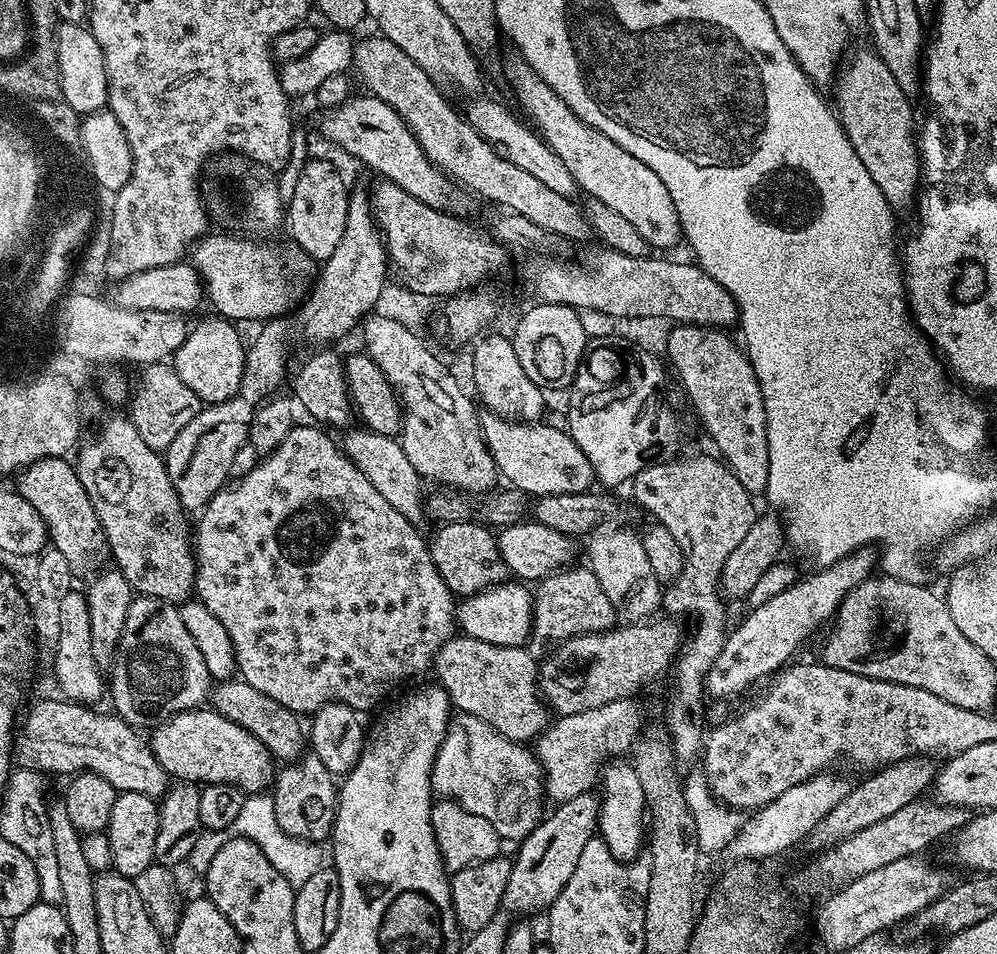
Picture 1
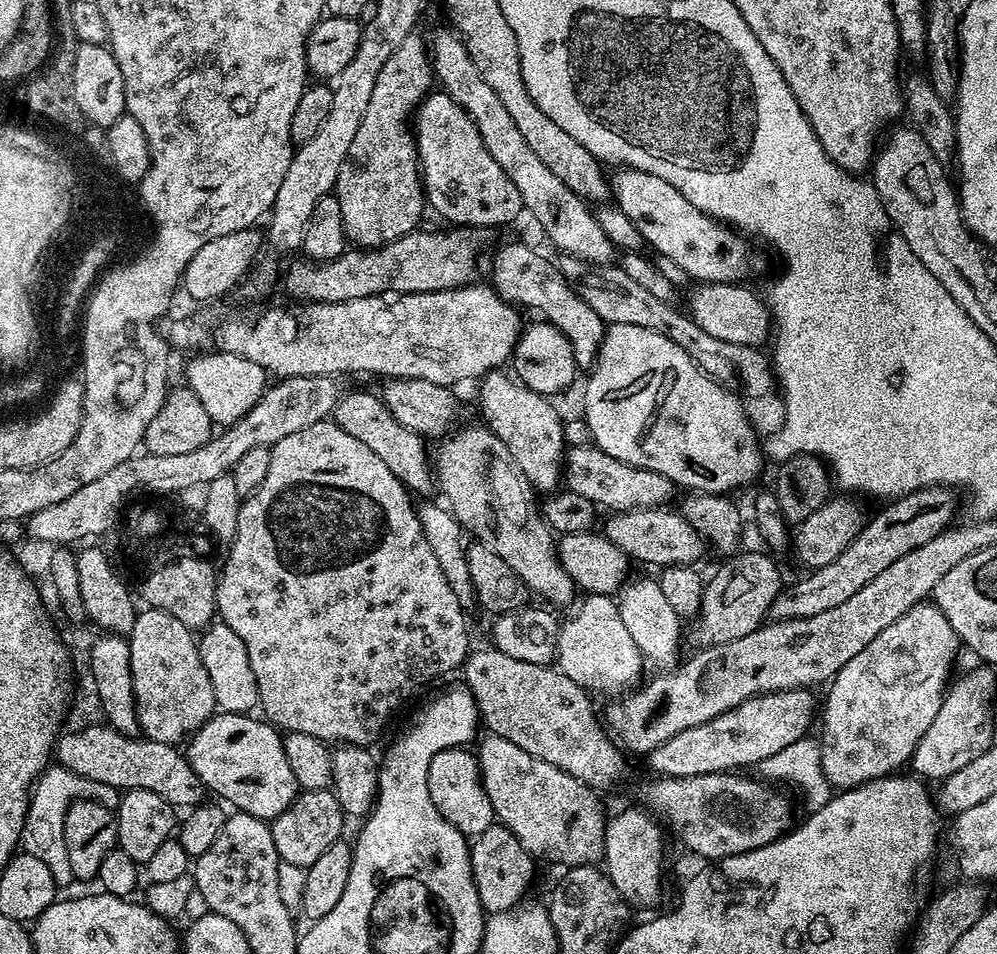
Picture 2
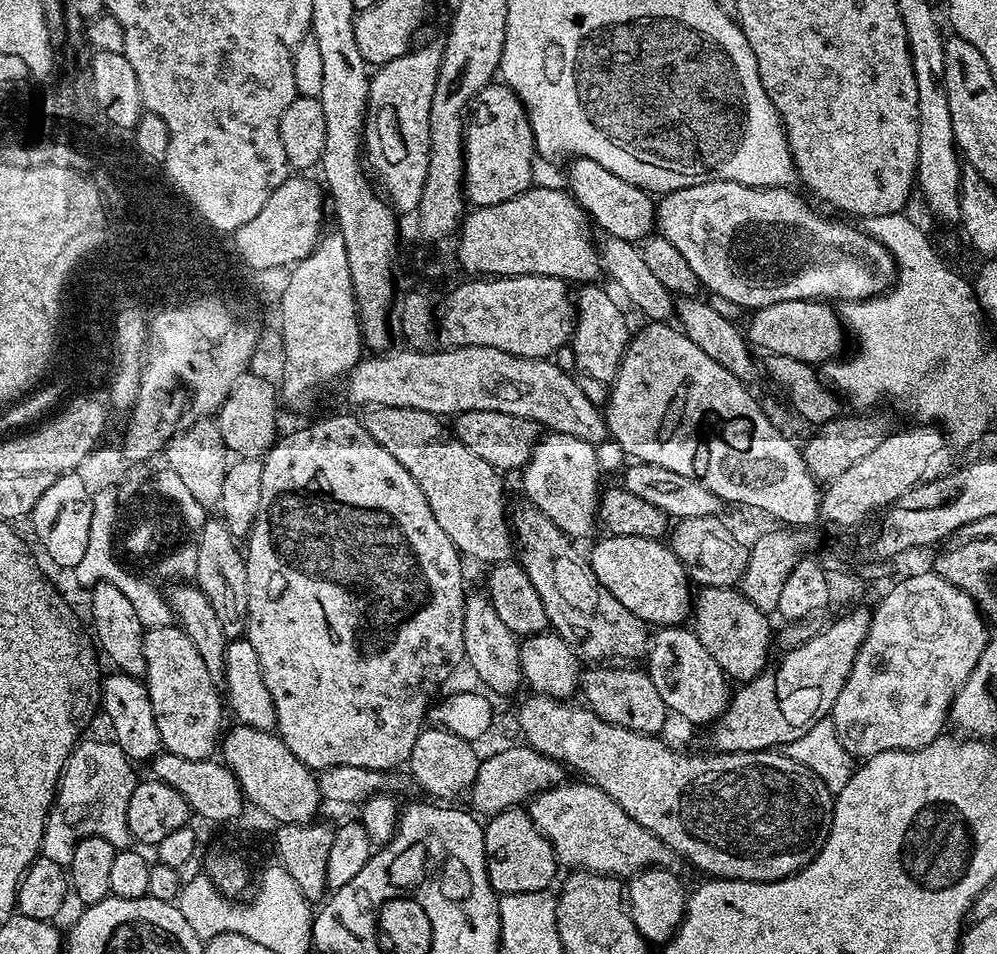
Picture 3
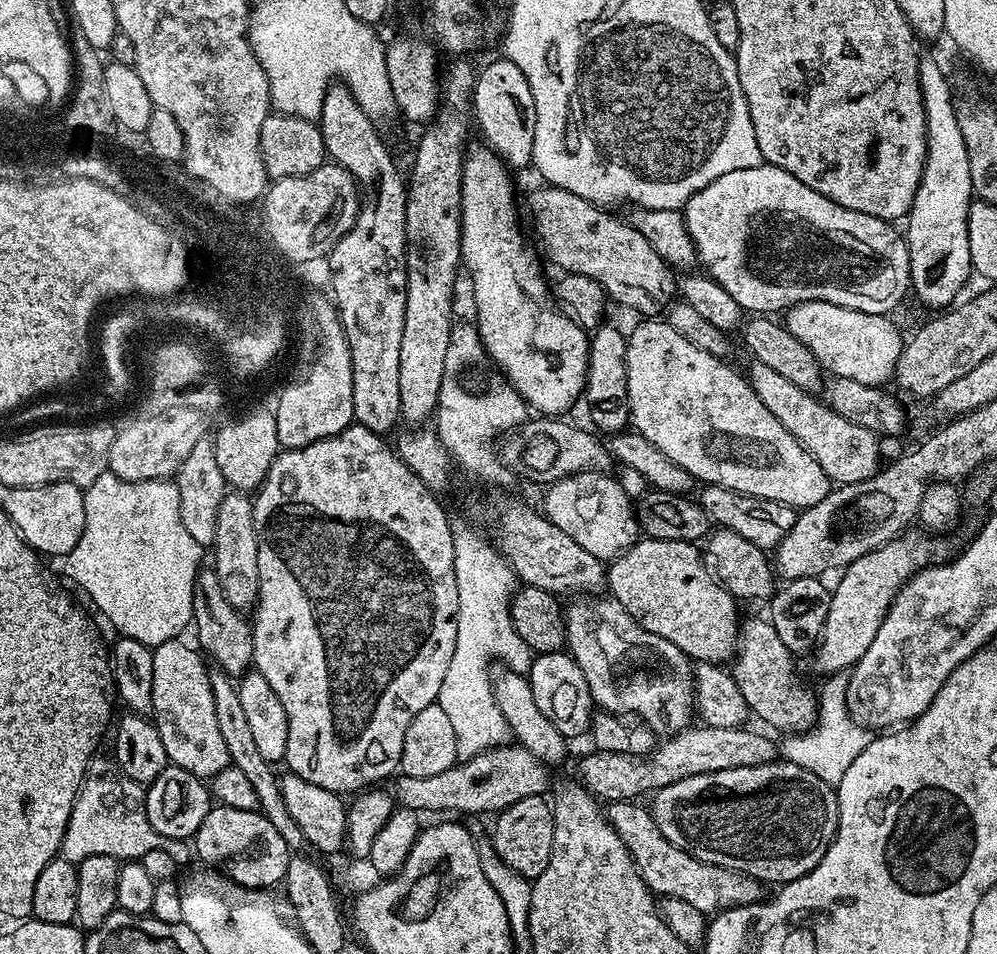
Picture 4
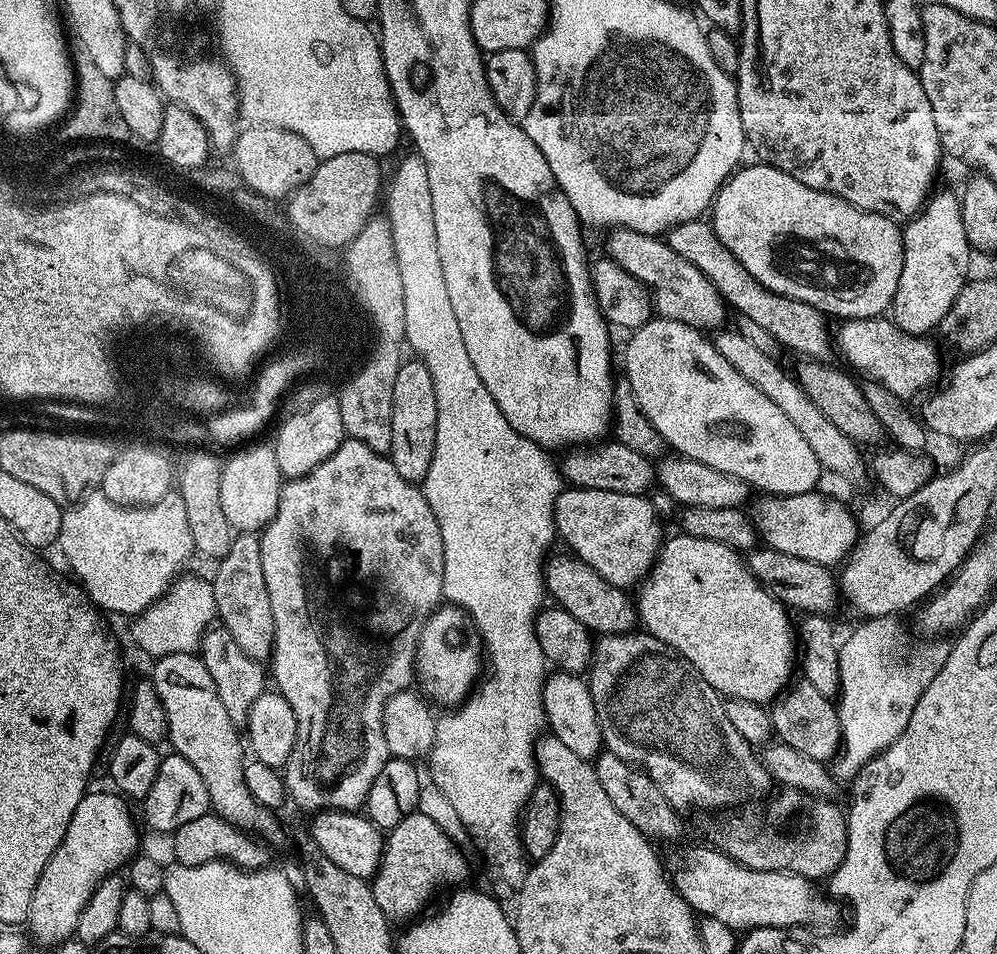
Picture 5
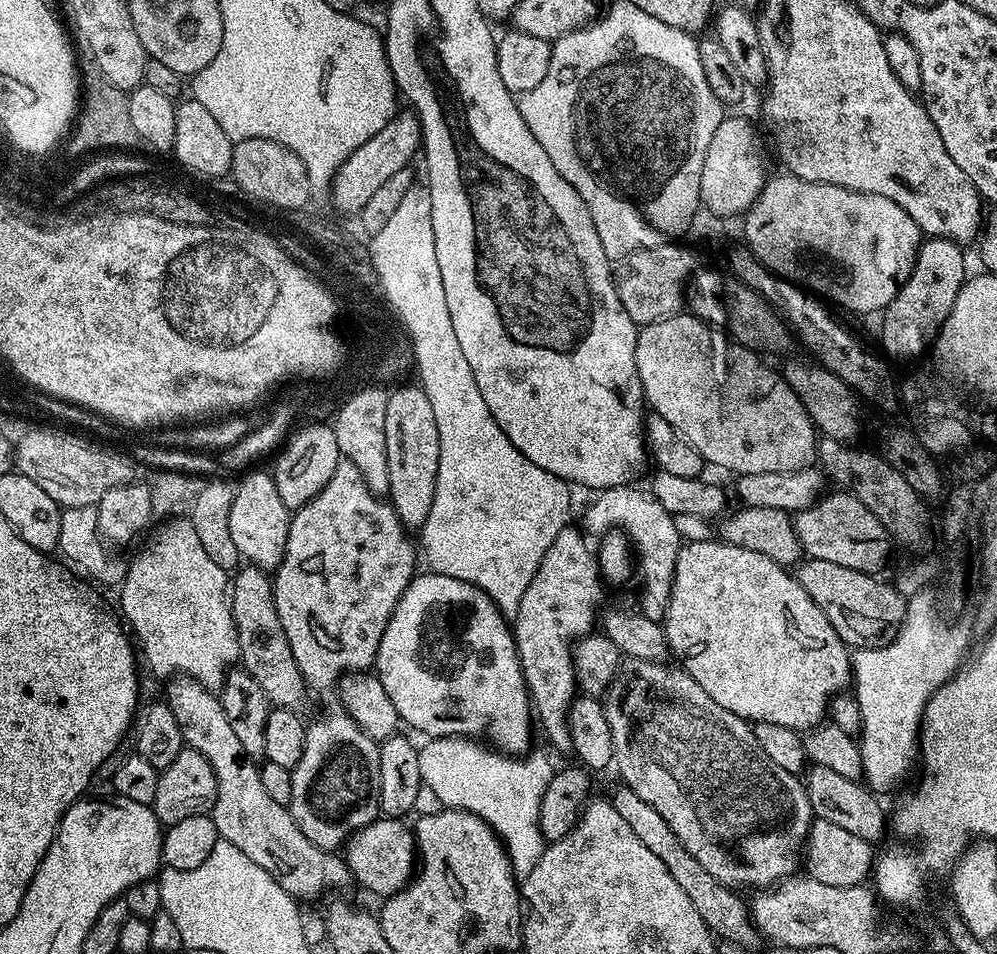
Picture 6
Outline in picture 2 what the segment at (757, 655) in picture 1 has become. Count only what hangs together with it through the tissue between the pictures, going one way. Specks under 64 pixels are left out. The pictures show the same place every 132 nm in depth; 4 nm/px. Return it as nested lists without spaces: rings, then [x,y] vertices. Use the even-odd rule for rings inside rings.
[[[951,486],[919,488],[905,496],[897,496],[895,500],[885,503],[876,517],[864,524],[860,533],[854,538],[846,550],[835,558],[834,562],[821,568],[811,569],[797,584],[790,583],[782,587],[774,598],[771,608],[772,620],[797,620],[814,614],[823,614],[825,610],[834,610],[834,606],[842,606],[846,598],[852,597],[866,582],[878,578],[886,566],[898,562],[902,554],[910,554],[910,550],[918,550],[922,542],[930,542],[945,528],[957,519],[957,489]]]

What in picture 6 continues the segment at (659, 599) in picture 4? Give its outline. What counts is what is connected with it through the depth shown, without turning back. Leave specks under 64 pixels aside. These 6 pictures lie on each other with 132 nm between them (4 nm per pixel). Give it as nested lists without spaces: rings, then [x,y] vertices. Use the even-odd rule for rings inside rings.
[[[719,538],[685,543],[681,547],[676,563],[674,582],[670,590],[670,602],[662,625],[671,655],[680,656],[679,663],[684,671],[692,675],[694,682],[698,682],[702,686],[702,690],[706,690],[706,694],[710,694],[710,698],[714,698],[714,702],[718,702],[718,706],[738,714],[749,722],[765,720],[774,722],[778,726],[797,730],[815,728],[825,719],[832,697],[845,691],[854,680],[849,645],[845,644],[844,639],[836,633],[834,626],[830,626],[830,618],[826,618],[826,614],[822,614],[822,610],[816,605],[814,598],[810,598],[810,594],[806,594],[806,590],[802,590],[795,575],[787,567],[772,561],[765,554],[754,553],[752,550],[743,549],[742,546],[725,544]]]

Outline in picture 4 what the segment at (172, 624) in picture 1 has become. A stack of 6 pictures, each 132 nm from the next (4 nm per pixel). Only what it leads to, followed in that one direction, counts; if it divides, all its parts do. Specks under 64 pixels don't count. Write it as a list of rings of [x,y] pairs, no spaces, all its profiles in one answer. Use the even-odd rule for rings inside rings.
[[[175,638],[162,642],[154,648],[154,690],[152,691],[151,719],[162,738],[162,746],[166,746],[169,761],[177,768],[184,768],[190,774],[201,778],[217,776],[222,769],[232,763],[226,750],[226,741],[222,739],[222,730],[218,730],[218,717],[214,714],[214,694],[210,690],[208,677],[209,665],[199,656],[201,653],[195,647],[183,644],[183,639]]]

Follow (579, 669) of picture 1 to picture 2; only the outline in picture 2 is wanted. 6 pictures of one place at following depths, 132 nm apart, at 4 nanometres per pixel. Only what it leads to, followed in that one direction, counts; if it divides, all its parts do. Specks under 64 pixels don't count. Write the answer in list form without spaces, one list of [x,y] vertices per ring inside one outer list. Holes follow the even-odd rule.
[[[742,552],[729,557],[727,559],[729,561],[715,572],[711,580],[709,578],[705,583],[699,618],[693,623],[695,625],[690,634],[690,640],[694,644],[693,647],[720,645],[727,641],[733,641],[734,638],[746,637],[747,634],[752,634],[754,630],[760,628],[771,613],[774,598],[777,597],[784,586],[780,570],[769,553],[766,553],[766,555],[762,552]]]

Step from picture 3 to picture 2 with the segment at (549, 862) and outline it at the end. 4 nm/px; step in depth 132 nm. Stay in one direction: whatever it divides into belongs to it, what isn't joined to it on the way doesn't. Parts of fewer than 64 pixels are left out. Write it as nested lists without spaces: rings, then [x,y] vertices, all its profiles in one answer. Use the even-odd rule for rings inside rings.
[[[499,822],[492,823],[481,836],[475,837],[471,841],[470,851],[474,886],[485,913],[513,911],[523,901],[520,899],[527,894],[536,876],[537,861],[532,853],[526,850],[526,846],[522,846],[522,842],[518,842],[510,829]]]

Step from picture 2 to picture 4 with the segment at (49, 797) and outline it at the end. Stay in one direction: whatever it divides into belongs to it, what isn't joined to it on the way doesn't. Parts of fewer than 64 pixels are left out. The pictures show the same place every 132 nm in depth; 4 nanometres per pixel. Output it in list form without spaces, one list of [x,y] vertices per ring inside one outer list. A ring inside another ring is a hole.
[[[103,754],[93,756],[70,810],[59,855],[77,866],[94,854],[113,856],[117,862],[136,862],[150,854],[150,850],[161,847],[162,837],[146,818],[145,791],[145,785],[123,772],[115,759],[107,760]]]

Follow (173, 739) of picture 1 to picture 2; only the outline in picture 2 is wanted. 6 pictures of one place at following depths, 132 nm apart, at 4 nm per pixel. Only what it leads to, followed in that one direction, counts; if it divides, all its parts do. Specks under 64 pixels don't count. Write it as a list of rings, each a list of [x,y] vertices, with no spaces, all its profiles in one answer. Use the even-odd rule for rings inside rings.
[[[217,711],[201,728],[192,733],[186,744],[186,755],[194,774],[198,774],[209,793],[218,792],[221,796],[219,799],[229,800],[233,809],[271,822],[278,814],[282,814],[282,810],[286,810],[286,806],[290,806],[290,802],[294,802],[298,789],[294,773],[290,770],[290,762],[286,762],[281,733],[263,719],[255,720],[256,718],[252,714],[243,716]]]

